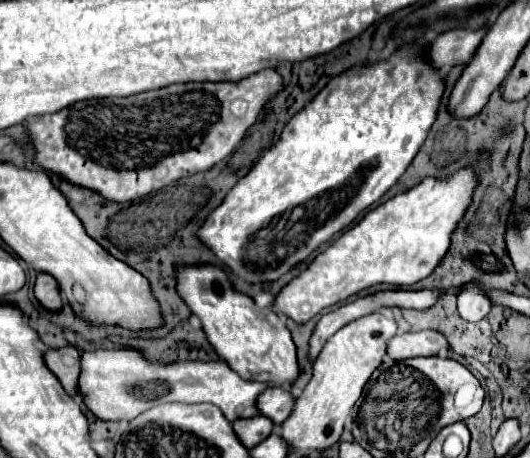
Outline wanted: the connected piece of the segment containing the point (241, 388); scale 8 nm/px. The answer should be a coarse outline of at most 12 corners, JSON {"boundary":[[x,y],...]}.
{"boundary":[[136,349],[82,351],[80,389],[104,421],[162,403],[256,417],[268,383],[226,361],[160,365]]}

